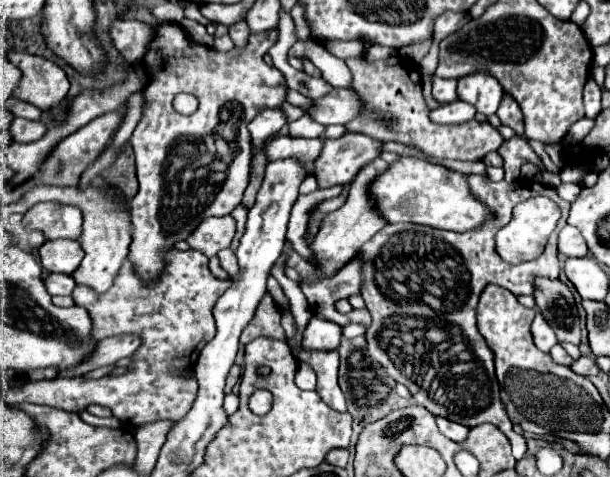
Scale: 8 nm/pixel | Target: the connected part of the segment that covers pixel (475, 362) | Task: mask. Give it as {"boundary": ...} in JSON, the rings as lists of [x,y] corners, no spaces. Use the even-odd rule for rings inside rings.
{"boundary":[[[474,173],[466,177],[472,195],[490,211],[482,227],[468,233],[454,233],[416,223],[394,223],[386,225],[362,245],[362,297],[372,315],[366,343],[370,357],[378,361],[394,381],[406,385],[418,405],[426,407],[432,415],[446,415],[446,419],[466,427],[476,427],[480,423],[496,425],[510,439],[512,455],[522,459],[528,449],[526,439],[514,431],[500,401],[494,355],[476,329],[476,305],[488,283],[500,285],[514,295],[534,295],[534,279],[558,277],[560,263],[556,239],[566,225],[570,205],[554,195],[550,187],[534,183],[534,179],[520,179],[518,185],[510,185],[506,181],[484,181]],[[534,195],[550,197],[558,205],[562,203],[558,229],[552,233],[538,259],[508,265],[496,253],[494,235],[511,220],[514,207]],[[400,299],[422,299],[422,303],[400,305]],[[430,323],[434,323],[434,331],[446,331],[448,341],[428,343],[428,331],[432,331]]]}

